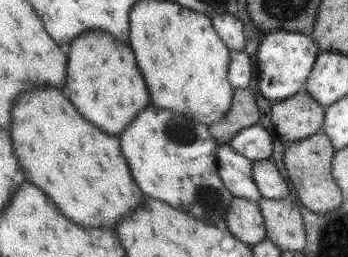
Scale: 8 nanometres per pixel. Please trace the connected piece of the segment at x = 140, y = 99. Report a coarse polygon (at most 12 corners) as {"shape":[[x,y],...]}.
{"shape":[[69,44],[67,98],[117,136],[147,106],[129,46]]}

